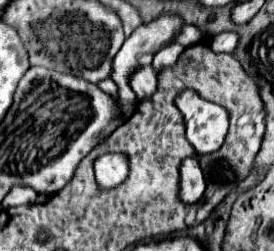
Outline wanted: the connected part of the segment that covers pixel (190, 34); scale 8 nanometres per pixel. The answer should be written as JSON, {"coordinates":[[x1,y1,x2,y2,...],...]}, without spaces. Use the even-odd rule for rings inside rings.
{"coordinates":[[183,25,181,32,175,37,174,41,181,45,191,45,191,43,197,43,201,39,205,39,205,35,197,27]]}

